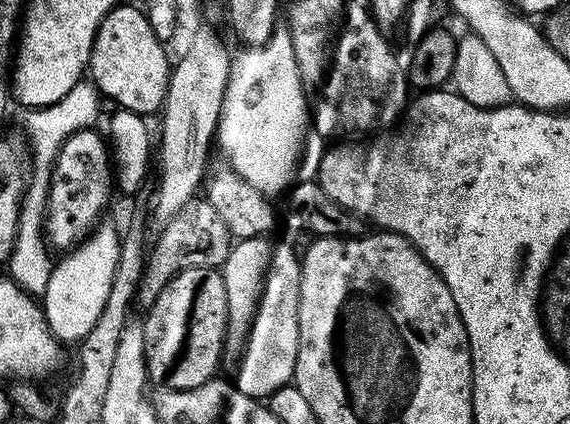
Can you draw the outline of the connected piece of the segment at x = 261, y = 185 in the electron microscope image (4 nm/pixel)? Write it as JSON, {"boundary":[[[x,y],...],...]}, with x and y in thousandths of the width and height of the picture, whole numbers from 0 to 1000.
{"boundary":[[[482,73],[465,106],[432,111],[423,120],[426,125],[409,127],[404,149],[404,184],[391,224],[379,342],[389,349],[391,366],[404,377],[400,389],[409,406],[449,441],[449,450],[479,460],[493,446],[507,448],[525,422],[544,422],[556,410],[568,358],[568,333],[547,302],[507,75]]]}

